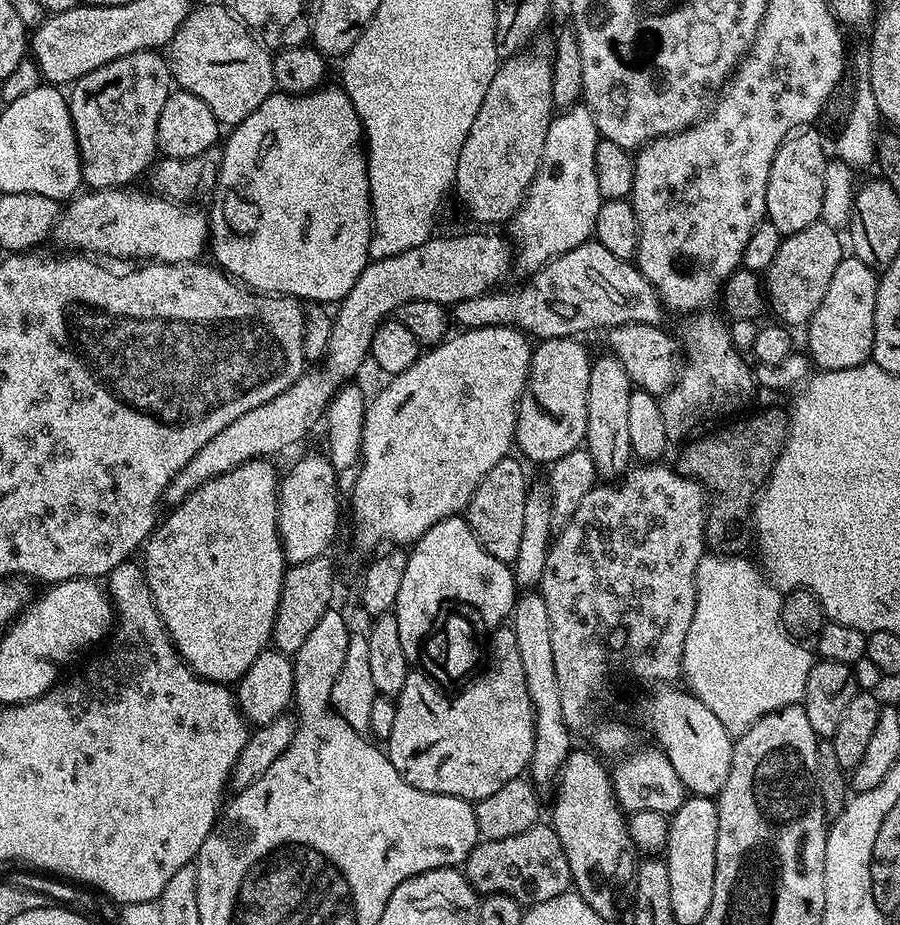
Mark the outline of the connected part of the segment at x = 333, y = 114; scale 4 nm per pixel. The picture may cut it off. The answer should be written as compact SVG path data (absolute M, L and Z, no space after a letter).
M321 86L314 92L305 92L303 94L289 94L279 90L273 91L272 95L266 98L266 102L262 102L262 106L258 106L258 110L254 110L254 114L250 114L250 118L246 118L238 125L231 129L232 132L223 141L224 157L220 160L220 173L218 174L218 182L216 183L216 191L210 197L212 203L212 212L207 213L208 218L208 244L210 245L210 256L216 267L228 273L233 280L240 281L241 284L252 289L253 292L266 292L277 296L294 296L301 302L315 302L325 306L335 305L344 299L346 294L350 294L350 289L354 286L354 282L358 278L358 274L362 274L364 267L370 263L368 251L370 250L370 242L372 241L372 199L370 198L370 178L368 177L368 157L366 155L366 141L364 138L364 127L358 118L358 110L354 110L354 102L350 102L350 98L344 93L343 87L328 88L329 86Z

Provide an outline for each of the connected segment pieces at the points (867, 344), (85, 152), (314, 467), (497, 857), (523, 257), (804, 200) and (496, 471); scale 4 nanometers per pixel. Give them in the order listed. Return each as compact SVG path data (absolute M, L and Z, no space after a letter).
M845 255L830 278L830 286L822 297L822 306L814 310L806 325L808 331L807 355L817 369L850 370L869 363L874 346L874 306L876 305L877 269L866 266L854 255Z
M156 50L106 62L71 85L66 99L80 151L83 183L89 189L123 188L153 167L158 156L158 114L173 90L171 67Z
M327 455L304 456L292 468L288 477L278 484L278 530L284 551L285 561L289 565L310 562L310 558L318 558L329 551L332 539L336 536L336 527L340 524L340 499L338 491L338 473Z
M538 822L533 828L510 838L481 839L464 861L462 871L476 893L506 894L521 906L531 906L546 902L550 898L558 898L558 894L572 888L570 862L566 862L566 850L562 850L562 842L558 842L558 834L548 822Z
M583 102L557 111L553 115L550 126L546 130L546 146L542 146L542 162L534 174L528 193L524 195L520 208L512 215L511 243L514 245L514 264L524 274L536 272L548 260L566 254L566 250L574 250L574 246L585 244L593 239L596 230L596 219L601 206L598 194L598 174L594 171L594 150L598 150L601 134L596 128L590 110Z
M808 126L784 140L778 154L774 154L770 182L766 182L766 220L778 226L781 237L798 234L798 230L806 230L806 226L820 219L822 178L830 159L829 153L824 153L823 138L815 127Z
M509 454L501 458L490 469L490 474L482 478L466 509L468 525L470 530L474 530L480 545L506 565L511 565L518 558L518 545L522 542L522 514L526 510L530 487L530 480L524 477L523 466L525 467L515 455Z

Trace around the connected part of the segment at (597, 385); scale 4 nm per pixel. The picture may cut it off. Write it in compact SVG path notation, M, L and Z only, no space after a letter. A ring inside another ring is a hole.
M611 354L596 356L590 370L590 386L586 386L586 434L589 454L594 458L597 473L601 477L623 477L633 463L630 446L629 407L630 394L634 390L632 379L618 358ZM629 463L629 464L628 464Z

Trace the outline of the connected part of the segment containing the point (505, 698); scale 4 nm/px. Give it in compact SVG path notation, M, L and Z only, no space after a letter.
M501 626L491 635L492 661L488 669L484 673L481 671L469 688L461 687L457 696L447 696L444 693L447 691L427 672L412 670L406 678L406 686L402 686L399 696L395 697L394 731L386 741L386 751L394 770L398 770L410 786L423 792L437 792L475 802L490 798L494 790L502 790L506 782L521 779L529 771L534 754L536 715L530 702L530 690L526 690L518 638L514 638L511 626Z

